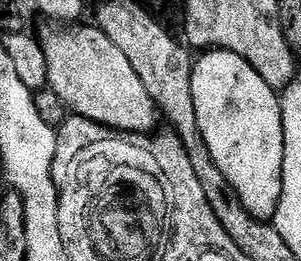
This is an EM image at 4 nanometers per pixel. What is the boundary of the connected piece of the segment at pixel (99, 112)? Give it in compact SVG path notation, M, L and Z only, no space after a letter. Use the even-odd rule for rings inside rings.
M97 26L82 28L79 32L58 32L55 36L45 37L42 40L42 48L46 51L49 60L48 84L54 92L67 104L69 110L75 116L83 116L89 120L95 120L97 124L105 124L106 127L115 129L123 134L150 134L154 127L160 124L160 113L154 99L150 97L148 90L144 88L144 82L140 80L140 74L132 70L132 62L124 56L120 46L112 42L103 34Z

